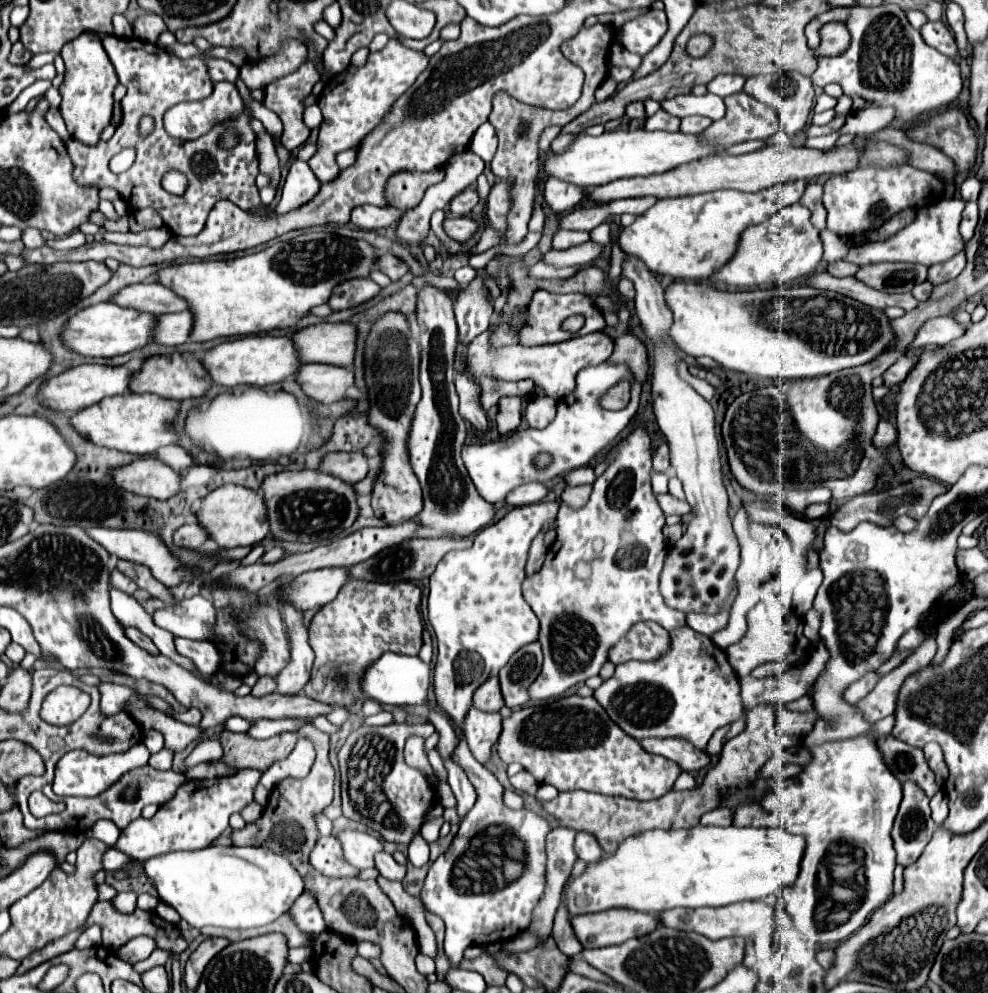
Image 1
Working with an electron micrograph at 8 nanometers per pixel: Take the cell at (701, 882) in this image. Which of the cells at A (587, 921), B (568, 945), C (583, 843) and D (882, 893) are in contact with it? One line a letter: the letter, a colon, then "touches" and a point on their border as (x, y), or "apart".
A: touches (614, 908)
B: touches (566, 910)
C: touches (595, 860)
D: touches (801, 853)

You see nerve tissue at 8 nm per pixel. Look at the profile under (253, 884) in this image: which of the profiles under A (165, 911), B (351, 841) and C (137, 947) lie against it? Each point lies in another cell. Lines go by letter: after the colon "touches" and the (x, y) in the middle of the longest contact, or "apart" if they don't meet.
A: touches (172, 907)
B: apart
C: apart

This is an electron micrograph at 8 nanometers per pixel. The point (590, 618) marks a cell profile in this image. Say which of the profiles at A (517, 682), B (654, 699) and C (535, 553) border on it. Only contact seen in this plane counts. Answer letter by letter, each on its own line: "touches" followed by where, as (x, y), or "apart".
A: touches (540, 670)
B: touches (678, 628)
C: touches (542, 562)

